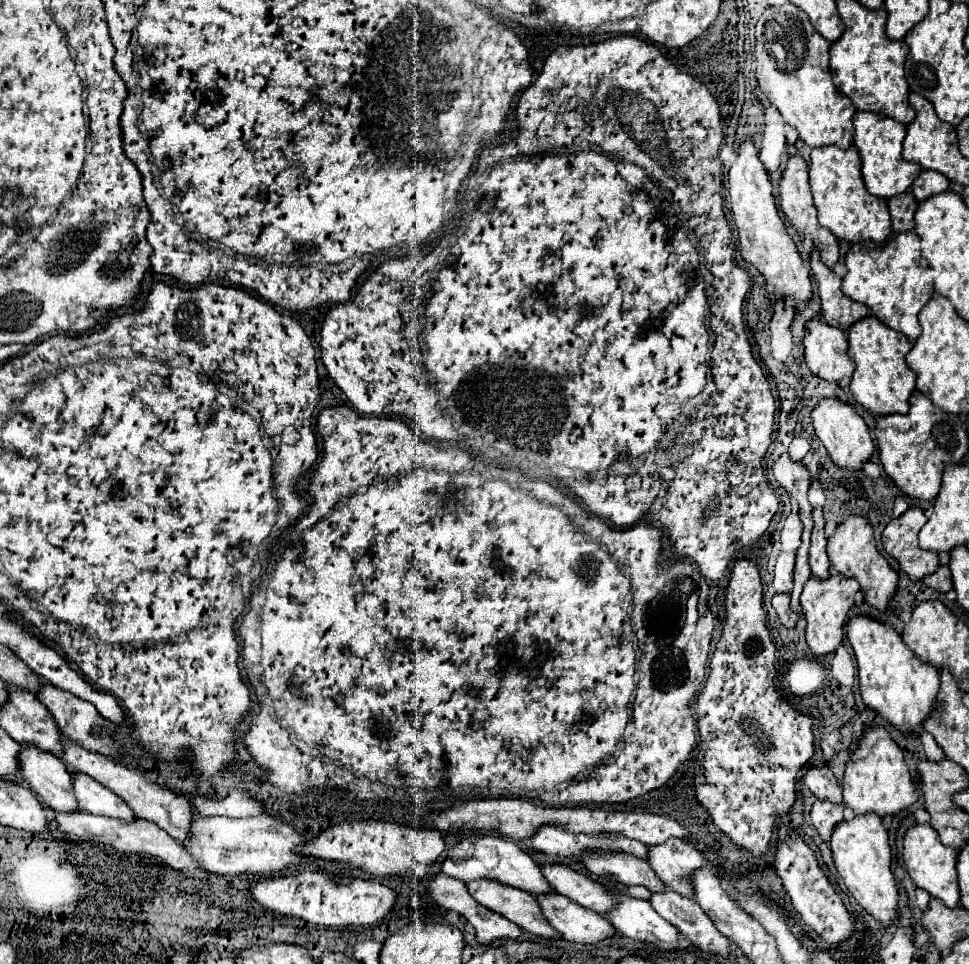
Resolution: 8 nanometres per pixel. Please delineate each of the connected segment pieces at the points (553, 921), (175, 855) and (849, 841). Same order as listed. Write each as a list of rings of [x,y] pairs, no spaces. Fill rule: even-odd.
[[[546,892],[546,896],[534,896],[544,918],[554,930],[562,934],[568,942],[596,944],[614,934],[614,928],[598,912],[574,904],[568,896]]]
[[[54,812],[54,822],[58,824],[58,830],[74,834],[80,840],[88,840],[88,842],[102,842],[102,844],[110,844],[122,852],[142,852],[142,854],[152,854],[156,858],[160,858],[162,862],[170,864],[176,870],[182,870],[188,876],[194,878],[202,878],[208,876],[208,872],[204,868],[200,868],[192,856],[188,856],[182,846],[178,844],[178,840],[174,840],[172,836],[168,836],[166,832],[162,832],[162,828],[158,828],[154,822],[138,818],[138,820],[112,820],[108,816],[94,816],[88,812]]]
[[[868,812],[866,816],[854,816],[852,820],[838,822],[838,826],[834,826],[832,832],[830,848],[832,848],[834,866],[840,878],[844,880],[846,888],[850,890],[850,894],[856,898],[856,902],[882,924],[890,924],[892,920],[896,920],[898,888],[890,870],[890,862],[892,862],[890,840],[882,820]]]

